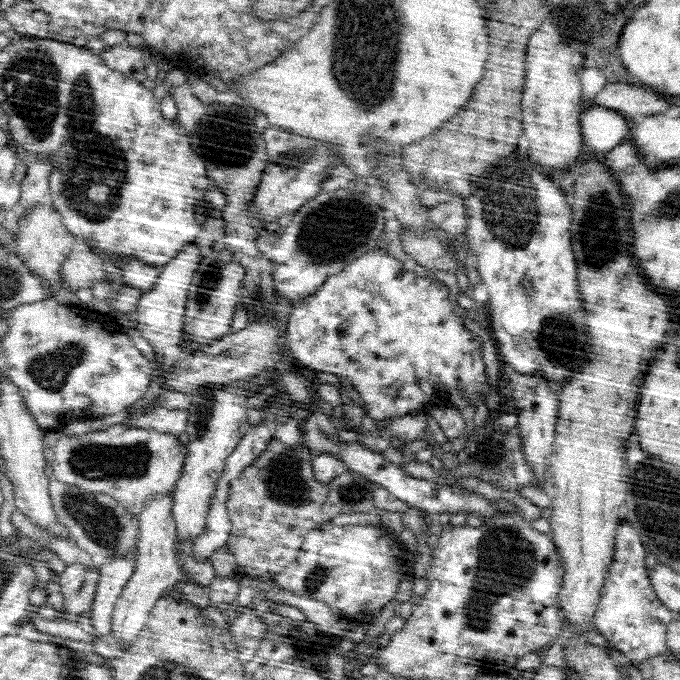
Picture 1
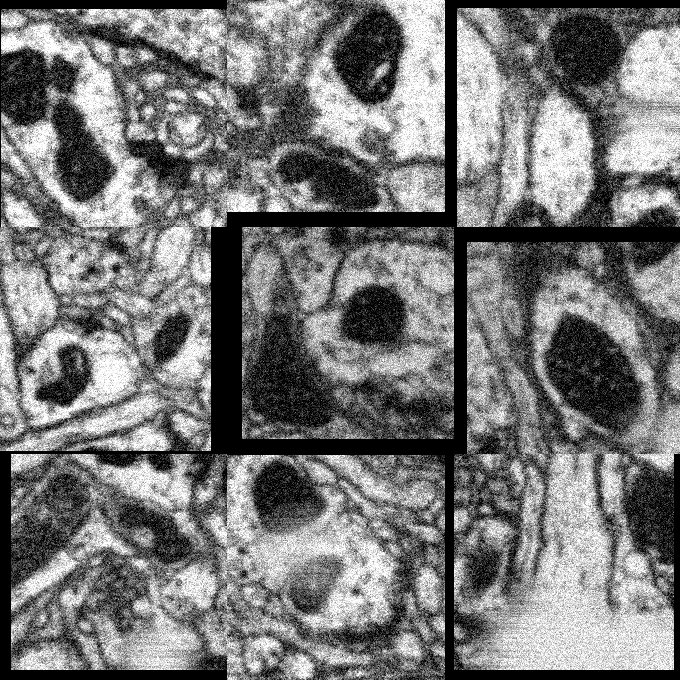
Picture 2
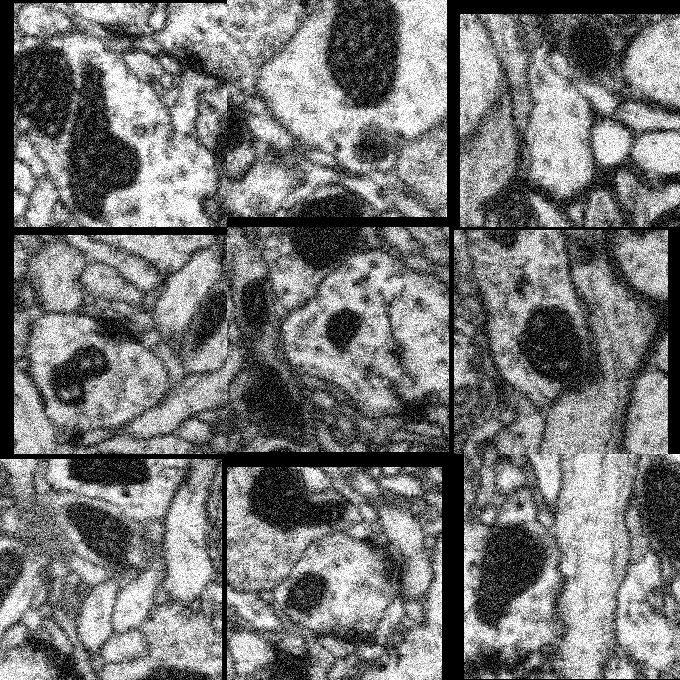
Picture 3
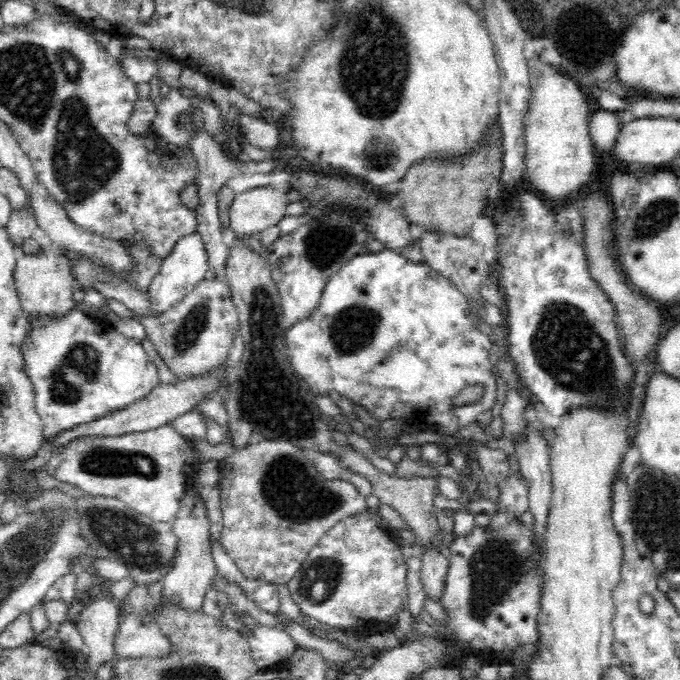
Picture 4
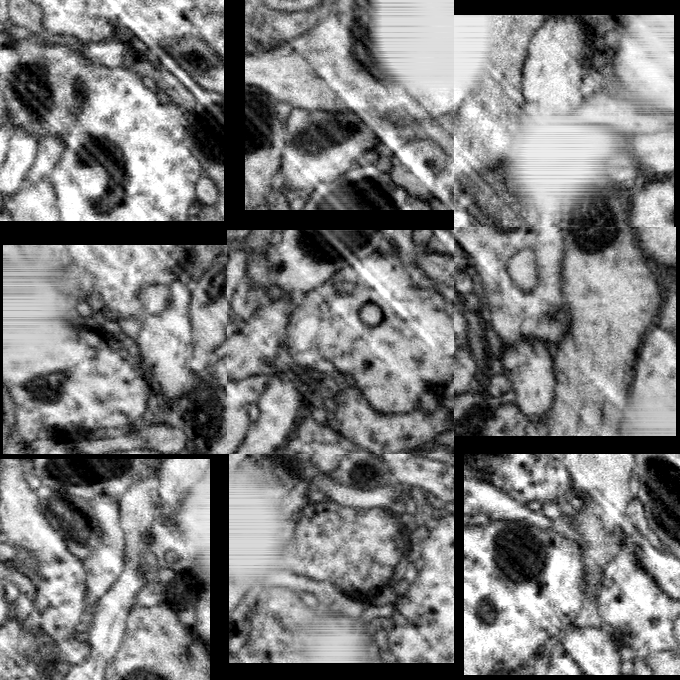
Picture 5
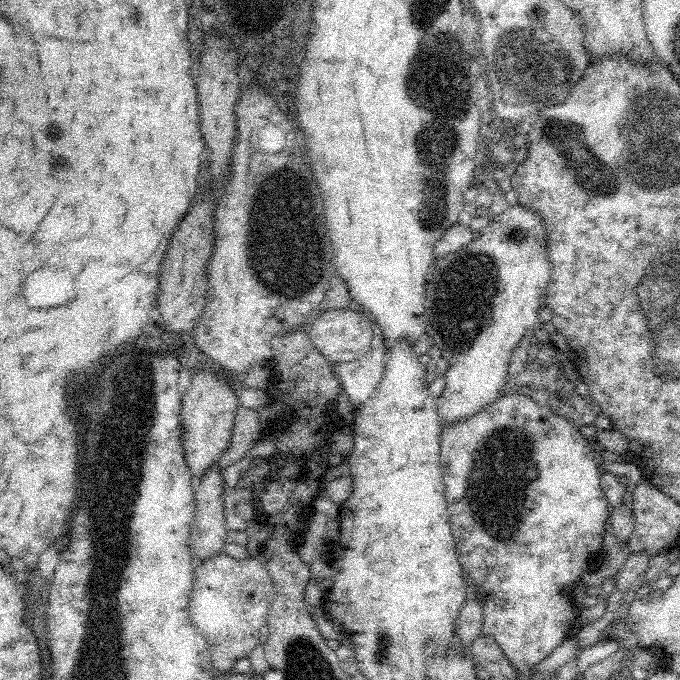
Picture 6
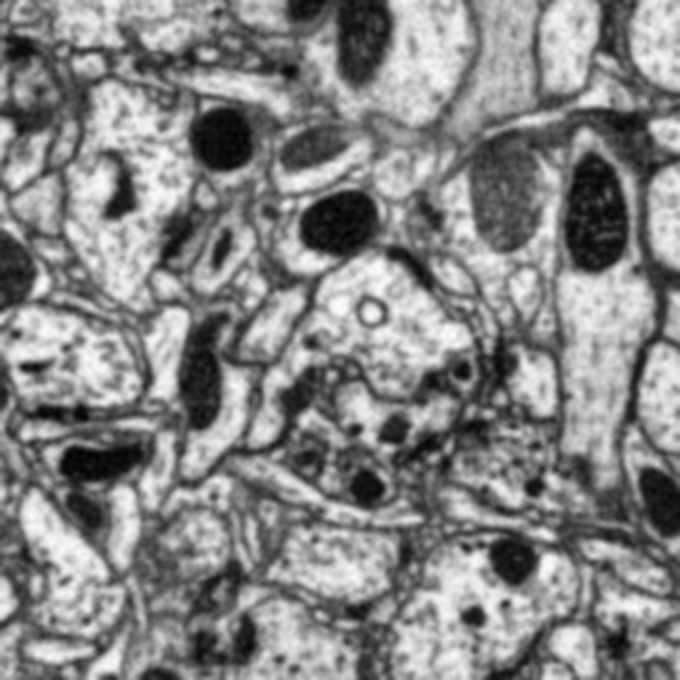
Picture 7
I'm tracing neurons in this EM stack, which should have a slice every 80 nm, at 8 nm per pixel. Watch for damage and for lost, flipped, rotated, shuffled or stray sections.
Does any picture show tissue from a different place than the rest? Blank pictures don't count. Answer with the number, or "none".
6

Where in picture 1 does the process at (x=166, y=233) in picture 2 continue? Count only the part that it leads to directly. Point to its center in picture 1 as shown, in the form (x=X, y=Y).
(x=161, y=311)

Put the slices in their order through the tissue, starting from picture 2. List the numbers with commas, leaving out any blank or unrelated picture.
2, 4, 3, 1, 5, 7

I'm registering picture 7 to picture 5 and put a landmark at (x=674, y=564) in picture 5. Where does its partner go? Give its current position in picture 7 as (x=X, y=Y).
(x=663, y=569)

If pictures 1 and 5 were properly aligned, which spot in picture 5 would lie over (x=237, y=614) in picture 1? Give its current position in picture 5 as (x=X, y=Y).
(x=239, y=596)

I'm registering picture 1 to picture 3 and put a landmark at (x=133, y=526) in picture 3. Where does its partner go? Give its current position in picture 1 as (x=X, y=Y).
(x=138, y=521)

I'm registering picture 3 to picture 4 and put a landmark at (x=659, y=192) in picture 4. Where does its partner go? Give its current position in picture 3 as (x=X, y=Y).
(x=665, y=206)

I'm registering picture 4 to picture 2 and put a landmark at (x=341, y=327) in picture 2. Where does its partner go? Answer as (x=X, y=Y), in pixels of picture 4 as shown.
(x=326, y=341)

